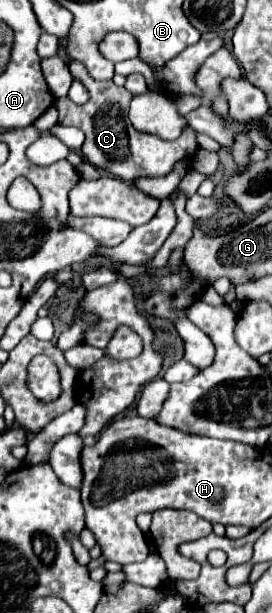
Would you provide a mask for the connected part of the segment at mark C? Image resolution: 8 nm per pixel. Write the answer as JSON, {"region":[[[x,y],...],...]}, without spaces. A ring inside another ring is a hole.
{"region":[[[70,61],[68,69],[72,77],[78,77],[88,87],[90,99],[82,107],[74,105],[70,99],[60,99],[56,103],[58,125],[72,125],[84,131],[86,141],[82,145],[82,155],[94,167],[104,169],[124,181],[134,181],[136,177],[162,177],[168,175],[184,155],[200,149],[196,141],[196,131],[192,127],[184,127],[182,135],[176,141],[162,141],[154,135],[136,131],[126,115],[128,105],[132,101],[132,93],[126,87],[116,87],[114,81],[92,79],[86,67],[78,61]]]}

